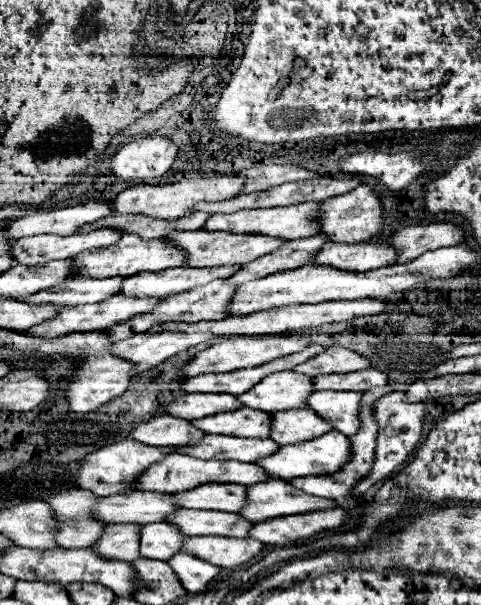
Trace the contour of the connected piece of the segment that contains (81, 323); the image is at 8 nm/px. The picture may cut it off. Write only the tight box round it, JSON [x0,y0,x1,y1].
[30,296,158,338]

